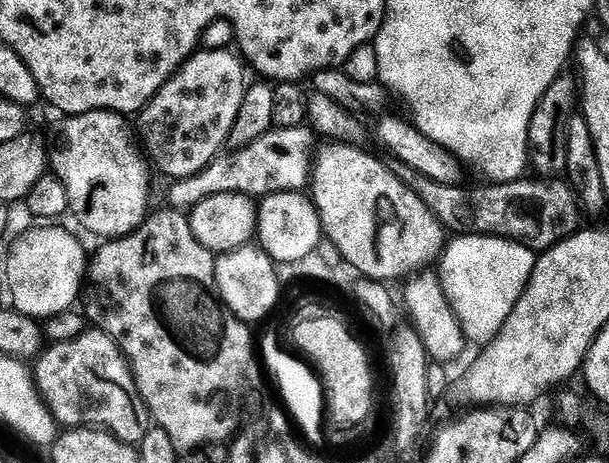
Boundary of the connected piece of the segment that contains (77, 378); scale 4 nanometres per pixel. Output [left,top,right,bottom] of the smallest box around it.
[34,329,145,444]

